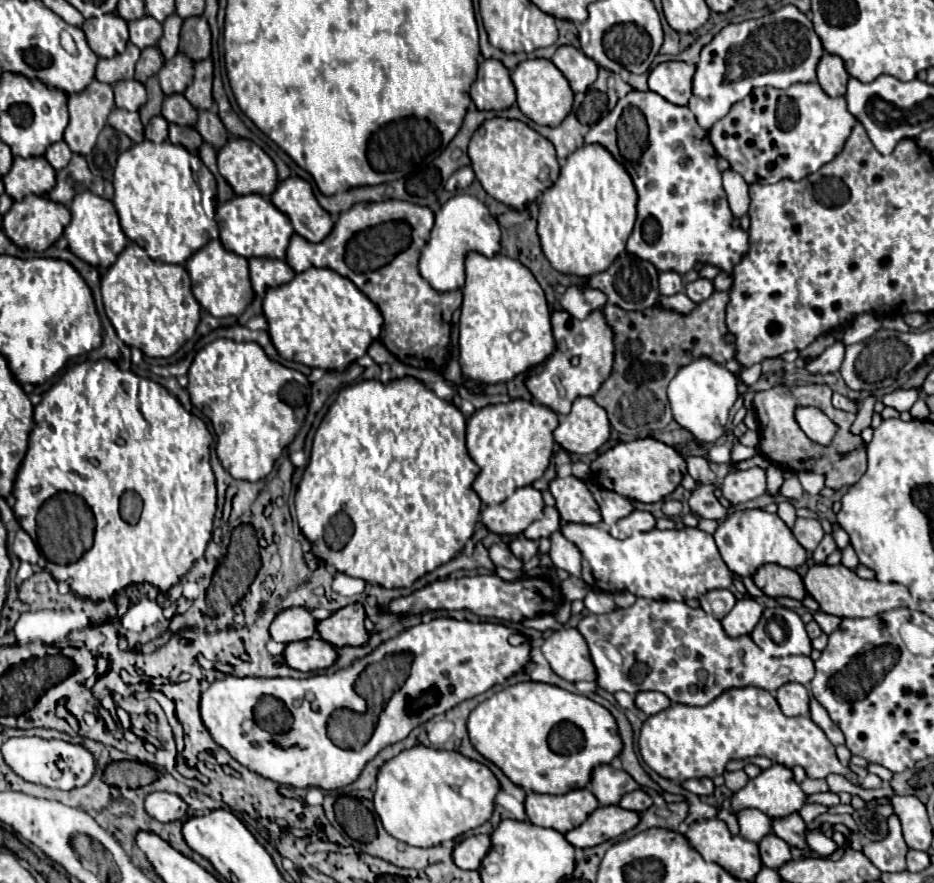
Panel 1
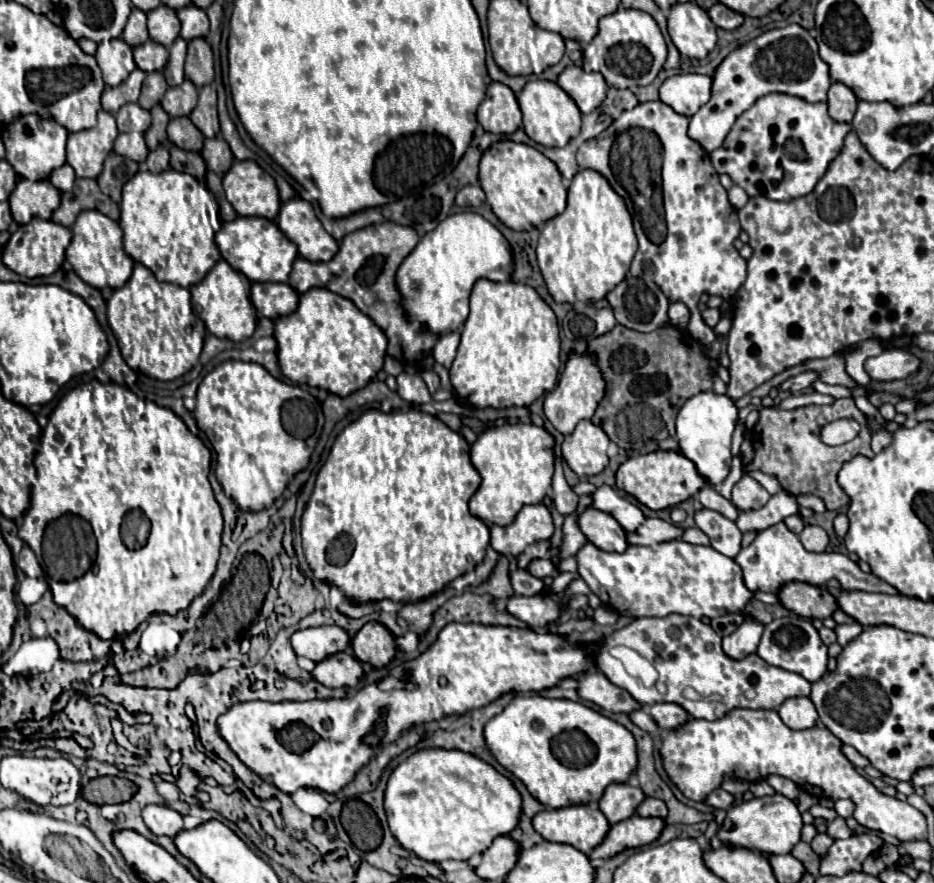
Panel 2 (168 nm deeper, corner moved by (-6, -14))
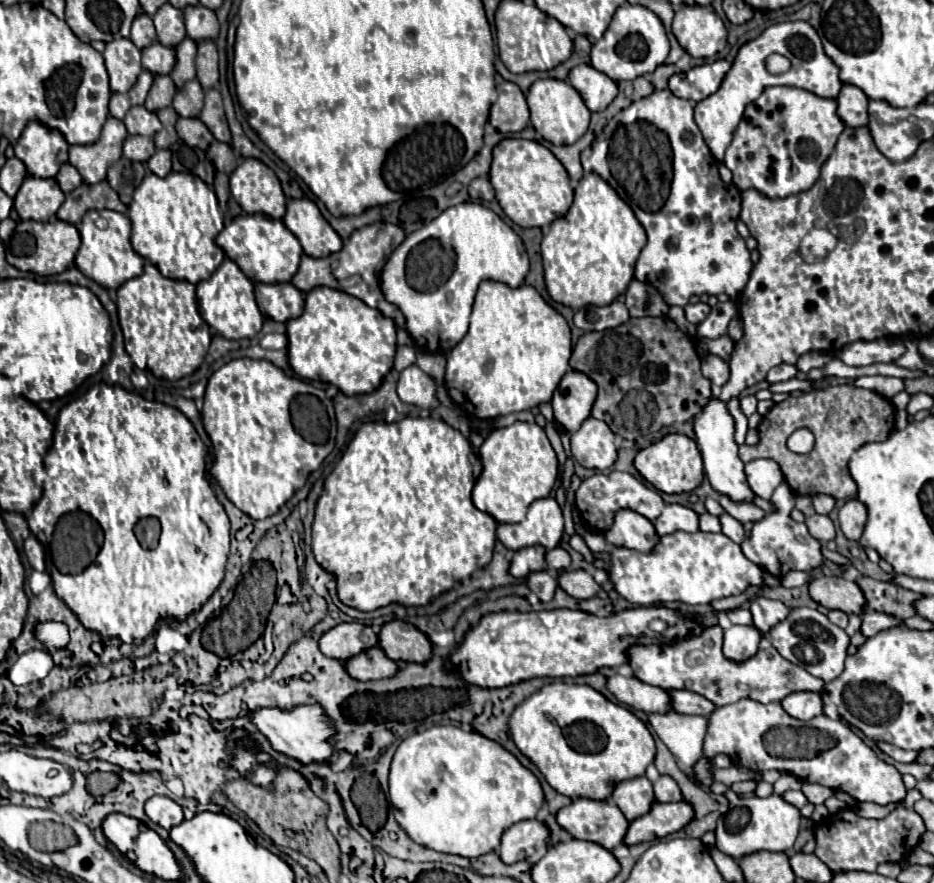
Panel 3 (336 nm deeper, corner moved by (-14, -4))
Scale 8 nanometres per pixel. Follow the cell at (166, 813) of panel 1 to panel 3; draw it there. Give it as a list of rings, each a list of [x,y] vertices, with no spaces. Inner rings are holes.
[[[153,796],[145,802],[145,814],[151,822],[159,824],[165,830],[171,830],[173,826],[183,822],[183,810],[179,804],[175,804],[171,798],[165,796]]]

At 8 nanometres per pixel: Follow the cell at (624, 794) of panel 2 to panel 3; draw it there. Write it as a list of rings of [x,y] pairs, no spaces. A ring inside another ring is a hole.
[[[645,776],[623,780],[615,786],[615,792],[611,798],[619,806],[619,810],[625,814],[625,818],[633,822],[635,818],[651,810],[651,804],[655,802],[653,784]]]

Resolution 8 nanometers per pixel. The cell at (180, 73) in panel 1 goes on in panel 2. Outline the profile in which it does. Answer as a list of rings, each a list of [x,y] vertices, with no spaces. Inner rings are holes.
[[[185,80],[179,86],[173,86],[167,90],[165,98],[161,100],[163,110],[175,118],[175,116],[189,116],[191,110],[197,104],[197,88],[191,80]]]

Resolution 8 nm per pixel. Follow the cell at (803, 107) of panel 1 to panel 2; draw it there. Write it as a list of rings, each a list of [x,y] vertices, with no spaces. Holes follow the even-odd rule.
[[[767,94],[737,118],[723,146],[709,156],[715,170],[731,176],[749,196],[791,200],[813,192],[829,164],[843,150],[849,132],[851,124],[833,120],[823,102],[809,104],[789,94]]]

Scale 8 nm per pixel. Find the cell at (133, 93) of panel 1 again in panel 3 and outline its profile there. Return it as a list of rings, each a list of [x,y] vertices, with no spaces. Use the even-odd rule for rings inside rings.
[[[133,106],[127,116],[123,118],[123,124],[127,126],[129,134],[139,134],[139,136],[153,136],[155,132],[161,130],[161,122],[155,112],[145,110],[143,106]]]

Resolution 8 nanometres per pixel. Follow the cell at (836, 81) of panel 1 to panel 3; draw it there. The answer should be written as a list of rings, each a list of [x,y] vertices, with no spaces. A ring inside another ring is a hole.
[[[843,84],[841,92],[837,96],[837,104],[839,104],[837,114],[845,126],[851,126],[851,128],[867,126],[869,98],[863,94],[863,90],[859,90],[857,86],[851,86],[851,84]]]

